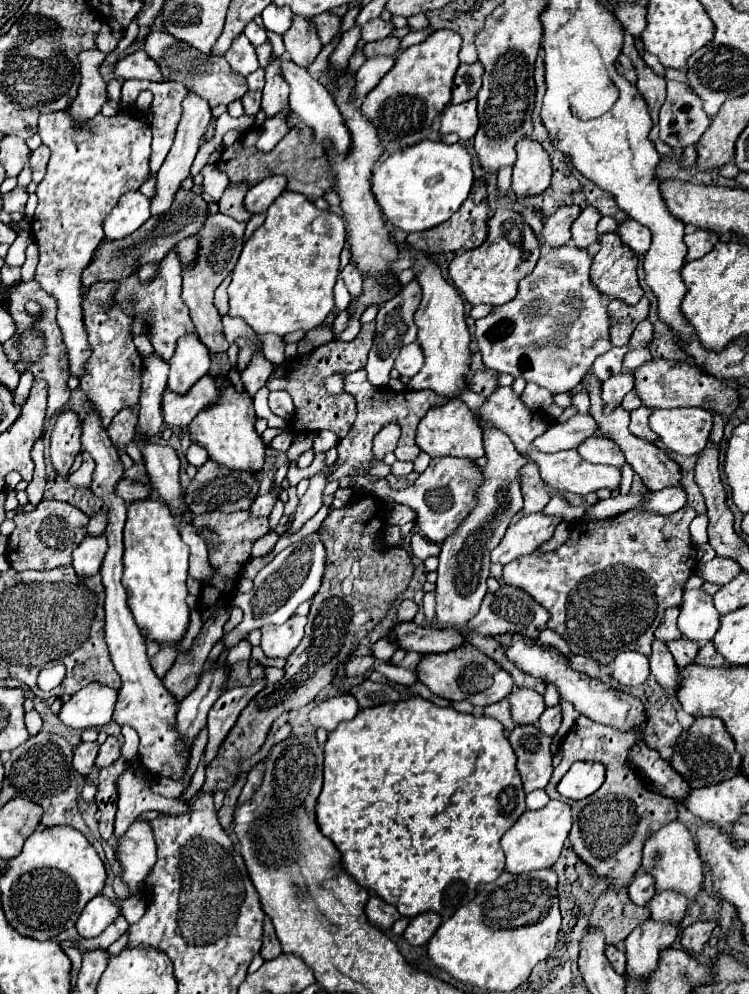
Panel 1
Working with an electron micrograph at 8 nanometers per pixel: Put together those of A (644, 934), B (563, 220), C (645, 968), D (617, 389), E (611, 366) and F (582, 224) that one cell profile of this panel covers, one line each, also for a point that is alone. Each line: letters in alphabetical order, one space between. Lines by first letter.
A C
B
D
E
F

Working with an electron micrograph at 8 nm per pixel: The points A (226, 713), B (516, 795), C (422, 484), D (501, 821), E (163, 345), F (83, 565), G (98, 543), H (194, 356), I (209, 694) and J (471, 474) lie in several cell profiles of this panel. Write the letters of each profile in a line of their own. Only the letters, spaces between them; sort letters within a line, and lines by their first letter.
A
B D
C J
E
F G
H
I

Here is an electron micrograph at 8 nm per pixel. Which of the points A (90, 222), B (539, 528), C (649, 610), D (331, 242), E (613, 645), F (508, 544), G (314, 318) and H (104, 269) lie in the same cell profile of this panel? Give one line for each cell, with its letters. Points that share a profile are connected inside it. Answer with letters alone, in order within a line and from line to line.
A
B F
C E
D G
H

